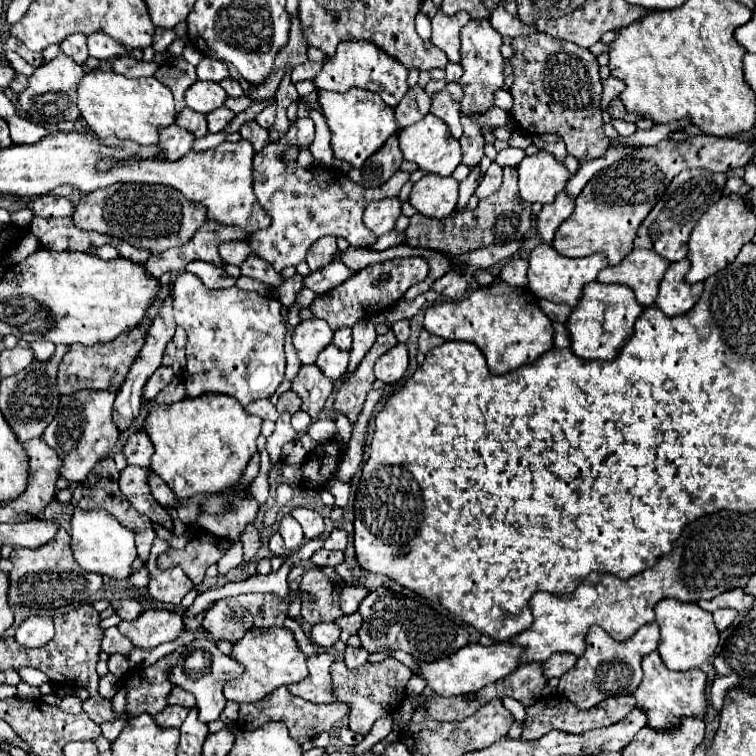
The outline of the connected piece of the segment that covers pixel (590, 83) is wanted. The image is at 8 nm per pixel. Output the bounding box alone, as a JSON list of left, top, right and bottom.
[508,32,610,162]

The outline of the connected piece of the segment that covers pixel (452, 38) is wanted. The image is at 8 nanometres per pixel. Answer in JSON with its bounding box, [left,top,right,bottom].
[432,10,470,62]

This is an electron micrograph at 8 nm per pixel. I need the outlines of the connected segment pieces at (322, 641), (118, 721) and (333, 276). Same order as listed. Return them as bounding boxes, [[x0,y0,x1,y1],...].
[[310,622,340,648],[100,716,124,742],[304,262,352,292]]

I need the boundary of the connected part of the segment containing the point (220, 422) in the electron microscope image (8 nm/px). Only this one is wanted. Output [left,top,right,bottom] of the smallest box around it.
[144,392,262,498]

